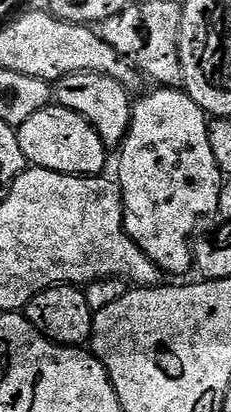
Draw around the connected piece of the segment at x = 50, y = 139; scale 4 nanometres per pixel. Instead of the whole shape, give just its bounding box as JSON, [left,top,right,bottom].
[16,105,109,177]

